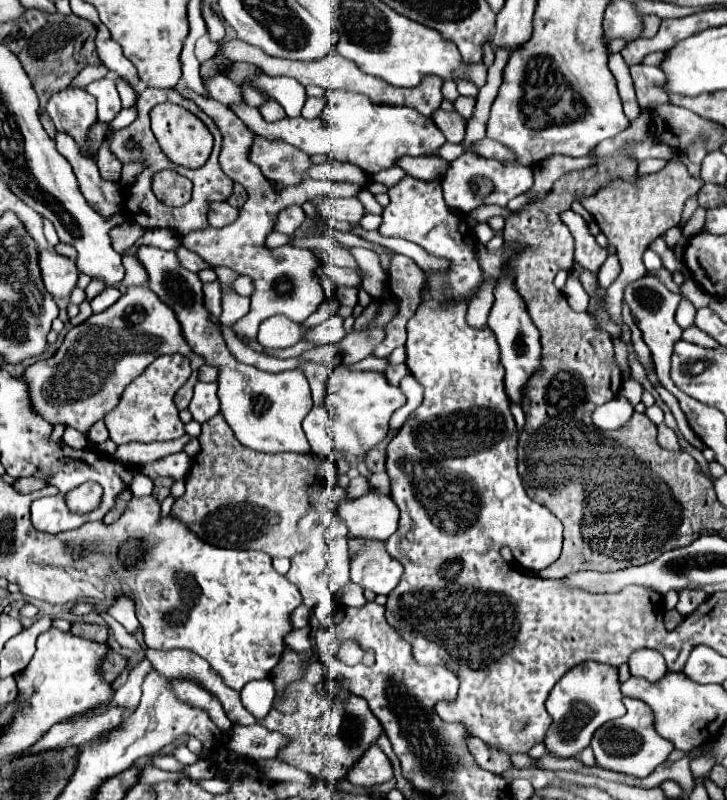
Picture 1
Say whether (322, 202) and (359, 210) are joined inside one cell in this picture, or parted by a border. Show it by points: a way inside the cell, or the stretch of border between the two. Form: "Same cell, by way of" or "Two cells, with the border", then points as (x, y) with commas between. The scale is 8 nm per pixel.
Same cell, by way of (341, 208)

